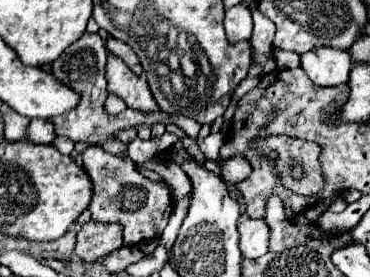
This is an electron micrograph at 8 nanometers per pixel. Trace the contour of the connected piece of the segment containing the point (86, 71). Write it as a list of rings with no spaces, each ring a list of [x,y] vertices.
[[[84,33],[74,45],[70,45],[62,57],[58,57],[58,61],[52,63],[52,75],[70,85],[74,91],[82,93],[82,101],[78,103],[76,109],[64,113],[62,117],[54,117],[50,119],[56,127],[56,135],[64,135],[70,137],[74,141],[88,141],[88,143],[102,143],[108,139],[114,139],[114,131],[120,131],[124,127],[134,127],[138,123],[142,125],[154,125],[158,121],[166,123],[166,121],[174,120],[174,115],[164,115],[162,111],[158,113],[142,113],[136,109],[124,109],[118,115],[106,115],[104,113],[104,99],[106,99],[106,77],[104,77],[104,67],[106,67],[106,47],[104,41],[100,39],[98,33]]]

